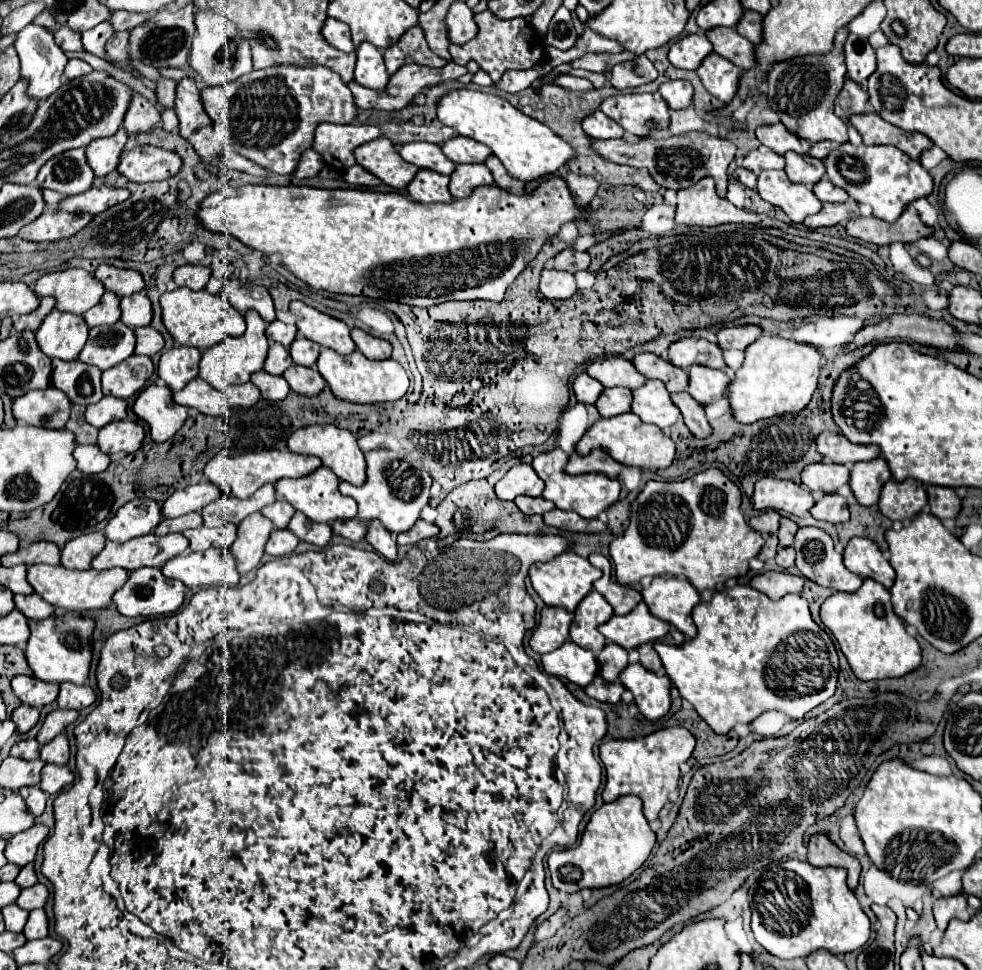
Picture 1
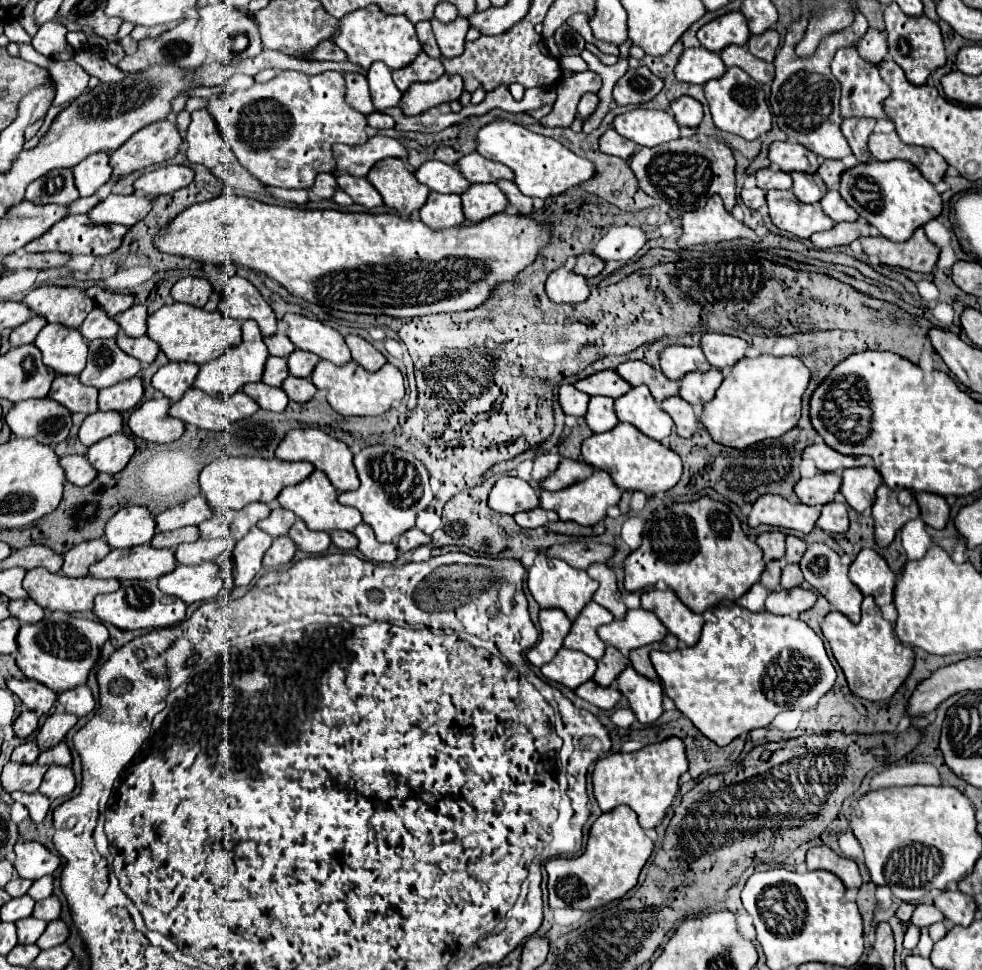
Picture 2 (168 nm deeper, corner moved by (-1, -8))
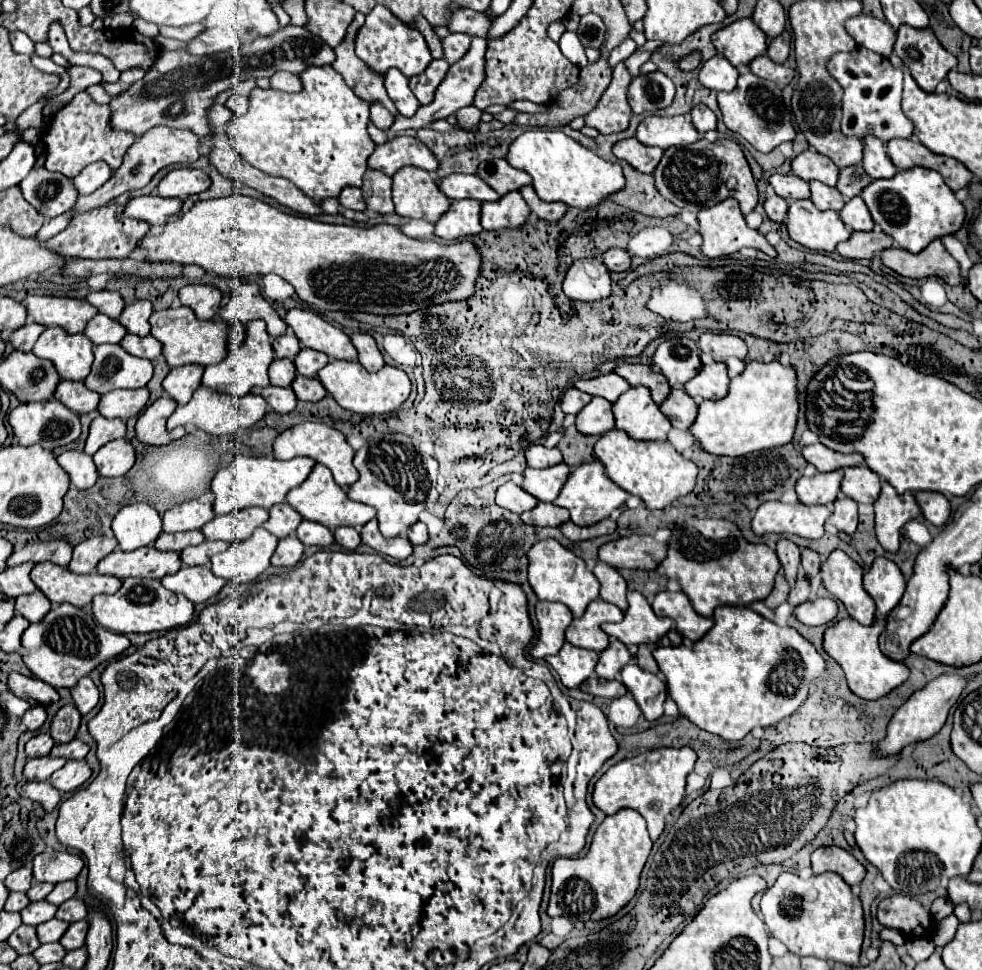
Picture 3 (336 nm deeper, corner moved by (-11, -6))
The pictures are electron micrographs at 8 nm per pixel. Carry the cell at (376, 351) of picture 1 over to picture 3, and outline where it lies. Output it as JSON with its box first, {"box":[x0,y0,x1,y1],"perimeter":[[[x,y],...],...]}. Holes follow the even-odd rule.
{"box":[351,334,385,372],"perimeter":[[[351,334],[351,342],[359,352],[359,362],[369,370],[369,372],[377,372],[385,366],[383,354],[377,348],[377,342],[373,340],[373,336],[369,334]]]}

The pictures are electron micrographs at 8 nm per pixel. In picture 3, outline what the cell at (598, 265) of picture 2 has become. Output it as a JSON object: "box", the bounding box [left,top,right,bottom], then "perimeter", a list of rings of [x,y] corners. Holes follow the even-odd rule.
{"box":[601,248,631,272],"perimeter":[[[611,248],[601,256],[601,262],[605,262],[605,266],[611,272],[623,272],[623,270],[629,270],[631,256],[621,248]]]}

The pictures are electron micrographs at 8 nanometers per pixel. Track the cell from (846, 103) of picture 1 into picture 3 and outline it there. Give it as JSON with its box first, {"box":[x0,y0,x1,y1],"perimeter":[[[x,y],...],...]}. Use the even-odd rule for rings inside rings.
{"box":[863,136,897,178],"perimeter":[[[873,136],[863,138],[863,168],[871,178],[891,178],[897,172],[883,142]]]}

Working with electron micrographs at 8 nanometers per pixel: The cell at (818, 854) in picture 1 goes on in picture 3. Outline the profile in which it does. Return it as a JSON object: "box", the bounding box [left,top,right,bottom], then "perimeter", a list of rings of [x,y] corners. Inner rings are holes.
{"box":[811,846,865,886],"perimeter":[[[837,846],[817,848],[811,856],[811,866],[815,874],[827,872],[827,870],[837,872],[849,886],[861,884],[865,878],[865,868],[861,866],[861,862],[853,854]]]}

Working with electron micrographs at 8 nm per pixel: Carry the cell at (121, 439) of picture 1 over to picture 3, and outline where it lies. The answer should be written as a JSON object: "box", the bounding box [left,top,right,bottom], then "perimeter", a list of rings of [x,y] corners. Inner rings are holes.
{"box":[93,438,135,476],"perimeter":[[[125,438],[113,440],[99,448],[93,456],[101,476],[123,476],[135,464],[135,450]]]}

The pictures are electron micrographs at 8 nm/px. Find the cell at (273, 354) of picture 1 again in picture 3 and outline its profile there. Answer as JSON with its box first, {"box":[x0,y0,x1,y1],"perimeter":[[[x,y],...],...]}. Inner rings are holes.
{"box":[269,358,297,386],"perimeter":[[[275,358],[269,366],[269,380],[273,386],[291,386],[293,378],[297,376],[293,360]]]}

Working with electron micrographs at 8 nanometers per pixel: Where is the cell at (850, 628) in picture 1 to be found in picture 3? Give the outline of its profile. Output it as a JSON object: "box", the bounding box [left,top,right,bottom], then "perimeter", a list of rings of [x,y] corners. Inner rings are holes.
{"box":[823,616,911,700],"perimeter":[[[847,616],[847,618],[831,624],[825,630],[825,638],[823,638],[825,652],[841,664],[841,668],[845,670],[849,688],[859,698],[865,698],[865,700],[877,700],[877,698],[889,694],[891,690],[901,686],[911,674],[903,662],[893,662],[881,654],[879,636],[883,630],[885,630],[885,618],[877,618],[877,616],[873,620],[873,624],[869,624],[869,626],[861,626],[859,622],[855,622],[853,618]]]}

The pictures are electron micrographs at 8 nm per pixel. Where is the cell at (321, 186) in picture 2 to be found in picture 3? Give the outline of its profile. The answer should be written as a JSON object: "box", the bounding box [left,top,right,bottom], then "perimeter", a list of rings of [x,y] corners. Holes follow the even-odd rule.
{"box":[337,186,365,210],"perimeter":[[[345,186],[345,190],[341,190],[341,194],[337,196],[339,204],[343,208],[351,208],[351,210],[365,210],[365,200],[361,196],[359,188],[353,186]]]}

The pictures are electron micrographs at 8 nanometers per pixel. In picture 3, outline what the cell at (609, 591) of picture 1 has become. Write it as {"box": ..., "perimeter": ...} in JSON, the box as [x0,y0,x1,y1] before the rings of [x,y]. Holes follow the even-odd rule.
{"box":[593,562,627,612],"perimeter":[[[597,562],[593,574],[597,576],[597,580],[601,582],[601,598],[605,602],[611,602],[615,604],[617,608],[621,608],[623,612],[627,610],[627,582],[625,578],[609,564],[603,564],[603,562]]]}

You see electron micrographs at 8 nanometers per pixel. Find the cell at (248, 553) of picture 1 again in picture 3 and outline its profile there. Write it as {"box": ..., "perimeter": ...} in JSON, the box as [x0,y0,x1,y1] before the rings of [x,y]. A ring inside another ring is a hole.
{"box":[209,528,279,582],"perimeter":[[[257,528],[247,540],[233,542],[225,552],[213,555],[209,562],[211,572],[227,582],[253,582],[269,568],[277,542],[279,540],[265,528]]]}

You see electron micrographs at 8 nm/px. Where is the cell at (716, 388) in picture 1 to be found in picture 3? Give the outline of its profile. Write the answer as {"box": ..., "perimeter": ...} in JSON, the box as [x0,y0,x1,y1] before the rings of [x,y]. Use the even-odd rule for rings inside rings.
{"box":[685,362,729,404],"perimeter":[[[713,362],[701,368],[701,372],[685,384],[685,392],[699,404],[703,400],[721,400],[727,394],[729,376],[723,362]]]}

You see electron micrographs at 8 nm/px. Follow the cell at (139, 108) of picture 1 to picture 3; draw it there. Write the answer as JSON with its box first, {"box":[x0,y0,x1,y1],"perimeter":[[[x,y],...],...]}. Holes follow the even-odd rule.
{"box":[73,126,199,214],"perimeter":[[[157,126],[149,132],[145,132],[143,136],[137,138],[137,142],[133,142],[133,146],[129,146],[129,150],[123,156],[123,164],[117,168],[117,172],[113,172],[113,176],[93,194],[89,196],[79,196],[77,204],[73,206],[75,214],[105,206],[107,202],[111,202],[115,196],[123,194],[123,192],[131,192],[137,188],[143,188],[149,184],[149,180],[165,166],[169,164],[191,164],[199,158],[199,140],[191,130],[175,130],[175,128],[167,128],[167,126]]]}

